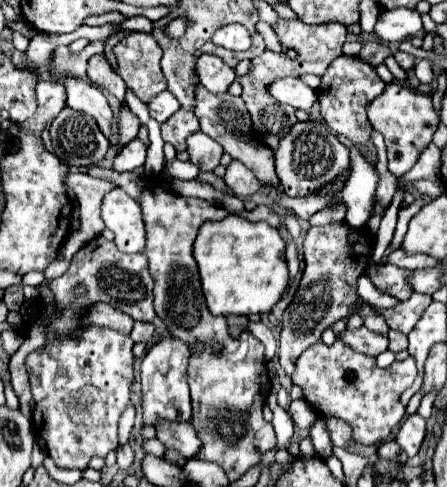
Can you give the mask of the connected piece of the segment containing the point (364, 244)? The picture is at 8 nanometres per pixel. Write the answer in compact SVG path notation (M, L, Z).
M346 220L330 222L326 226L310 226L304 238L304 274L298 286L298 294L294 294L292 304L282 316L282 332L280 332L280 348L278 358L280 366L290 372L294 370L294 360L314 342L320 340L320 334L332 326L334 322L348 318L352 312L362 316L364 326L372 332L388 332L386 320L374 308L368 308L368 302L360 302L356 284L364 270L368 270L368 260L372 254L372 238L362 232L362 228L352 228Z

